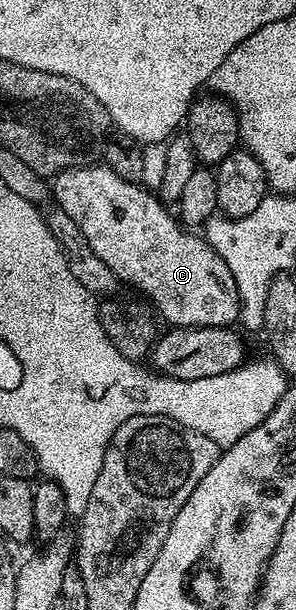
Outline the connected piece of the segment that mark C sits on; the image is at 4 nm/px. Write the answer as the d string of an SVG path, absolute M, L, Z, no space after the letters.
M106 163L95 164L72 165L70 169L63 169L53 177L54 204L81 227L94 254L106 267L112 269L120 282L128 281L129 284L136 285L149 300L155 301L160 315L168 321L168 326L234 326L239 320L237 283L233 283L229 267L223 262L221 255L217 255L210 240L202 236L199 238L195 234L198 232L180 224L176 214L150 188L126 181Z

